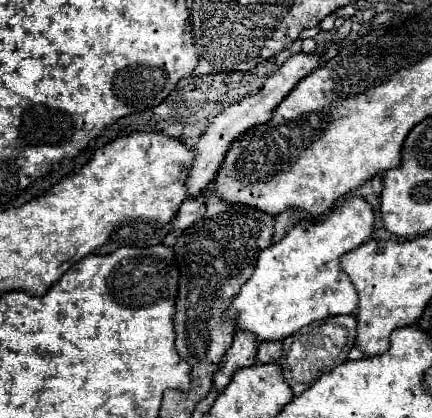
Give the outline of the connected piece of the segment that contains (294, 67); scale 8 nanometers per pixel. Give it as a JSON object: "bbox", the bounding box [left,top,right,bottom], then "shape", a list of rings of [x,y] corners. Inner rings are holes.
{"bbox":[188,53,324,195],"shape":[[[296,53],[296,55],[290,55],[284,65],[272,75],[266,79],[264,87],[260,93],[252,95],[252,97],[244,97],[240,103],[236,105],[230,105],[224,109],[224,113],[216,115],[214,121],[208,125],[208,129],[204,131],[204,135],[200,137],[198,145],[196,145],[196,157],[192,161],[192,173],[190,173],[190,179],[188,179],[188,189],[190,189],[190,195],[200,195],[208,181],[212,181],[220,169],[220,165],[224,163],[224,157],[230,149],[230,145],[240,137],[244,135],[246,131],[250,131],[252,127],[256,125],[262,125],[262,123],[268,123],[274,115],[274,109],[282,103],[282,99],[298,85],[300,79],[304,79],[306,75],[310,75],[316,67],[320,67],[324,63],[324,59],[320,59],[318,53],[312,53],[312,55],[306,55],[306,53]]]}

